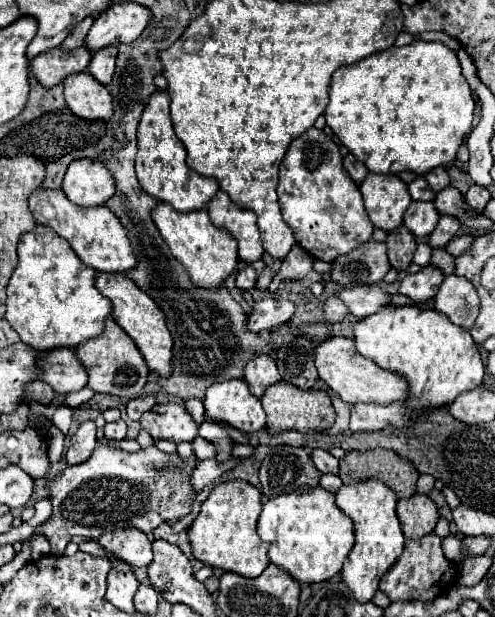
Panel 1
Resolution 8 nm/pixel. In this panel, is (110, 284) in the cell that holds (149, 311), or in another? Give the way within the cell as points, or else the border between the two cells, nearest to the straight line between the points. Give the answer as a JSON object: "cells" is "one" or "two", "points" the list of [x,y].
{"cells":"one","points":[[150,305]]}

